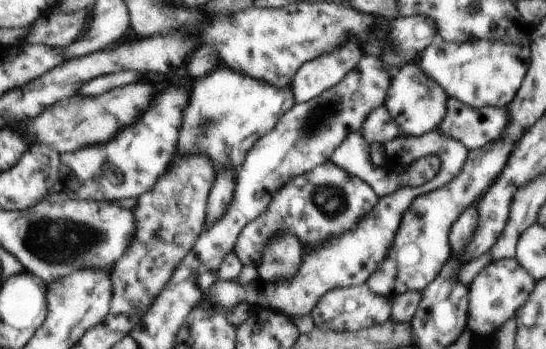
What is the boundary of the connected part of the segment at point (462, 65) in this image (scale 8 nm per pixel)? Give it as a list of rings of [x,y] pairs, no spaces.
[[[436,33],[430,45],[419,51],[412,62],[444,87],[448,97],[460,100],[464,105],[476,109],[484,106],[506,108],[526,77],[530,54],[528,48],[499,40],[450,43]]]

